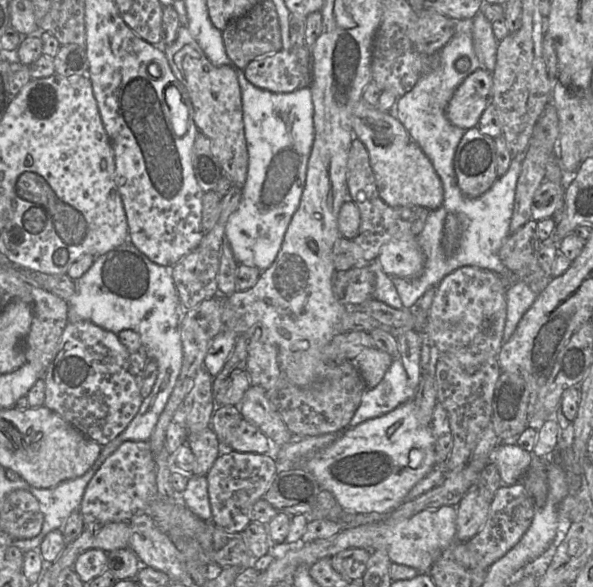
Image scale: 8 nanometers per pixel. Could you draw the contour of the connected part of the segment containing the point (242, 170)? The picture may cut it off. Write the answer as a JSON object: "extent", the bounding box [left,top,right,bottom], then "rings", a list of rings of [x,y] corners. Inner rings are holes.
{"extent":[161,26,249,188],"rings":[[[186,26],[178,28],[176,39],[171,44],[161,47],[174,76],[184,85],[191,99],[195,125],[212,143],[222,175],[232,182],[232,186],[242,188],[246,182],[249,160],[241,88],[236,72],[228,65],[213,65]]]}

